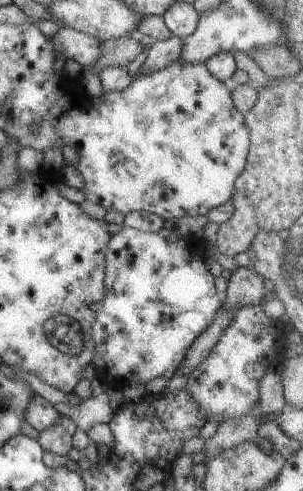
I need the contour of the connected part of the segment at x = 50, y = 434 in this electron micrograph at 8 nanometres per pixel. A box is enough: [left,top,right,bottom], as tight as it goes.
[37,416,77,457]

